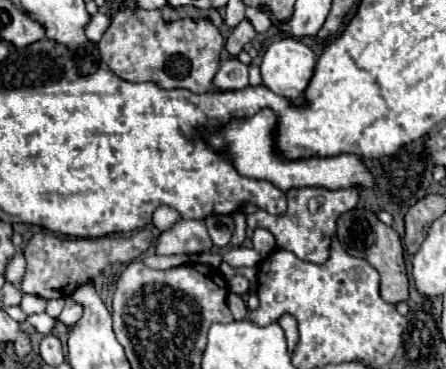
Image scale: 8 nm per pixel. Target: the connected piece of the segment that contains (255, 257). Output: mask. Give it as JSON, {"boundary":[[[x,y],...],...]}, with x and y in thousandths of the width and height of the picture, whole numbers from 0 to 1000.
{"boundary":[[[538,667],[538,672],[516,672],[498,694],[498,705],[507,715],[525,721],[525,726],[547,726],[547,721],[574,721],[574,715],[583,715],[587,710],[587,694],[574,678],[565,678],[565,672]]]}

